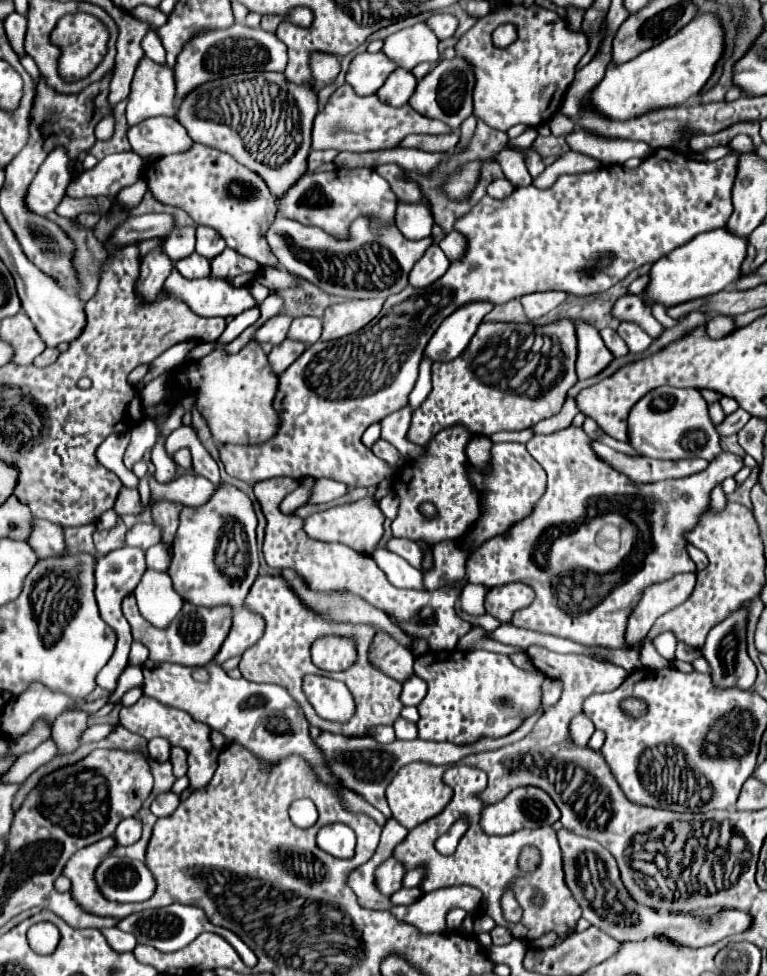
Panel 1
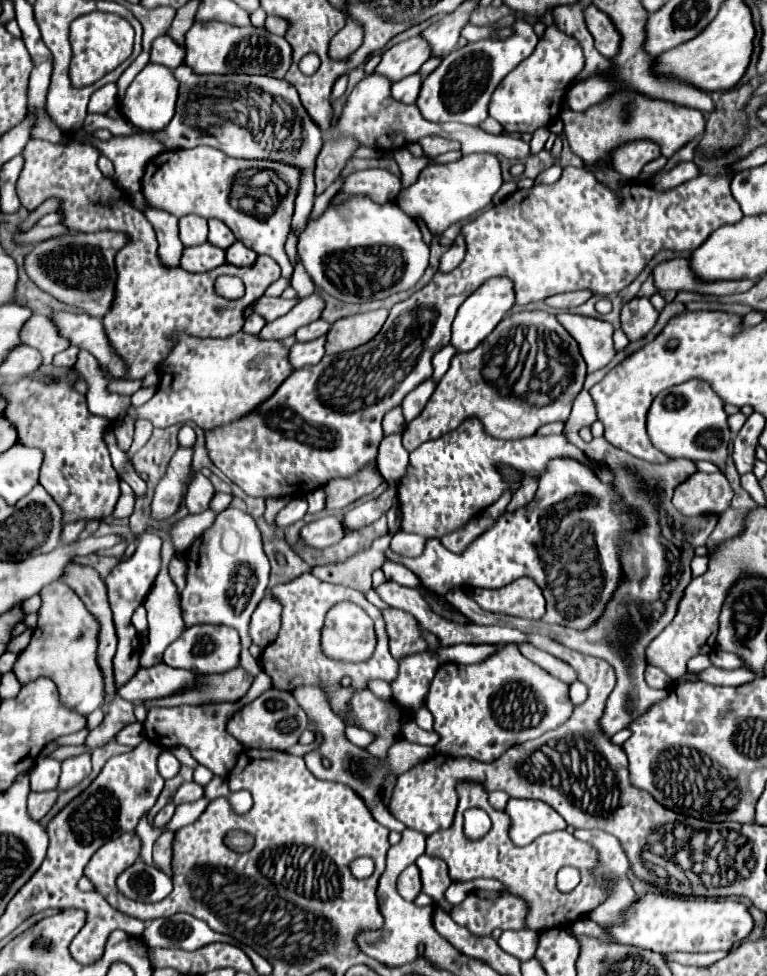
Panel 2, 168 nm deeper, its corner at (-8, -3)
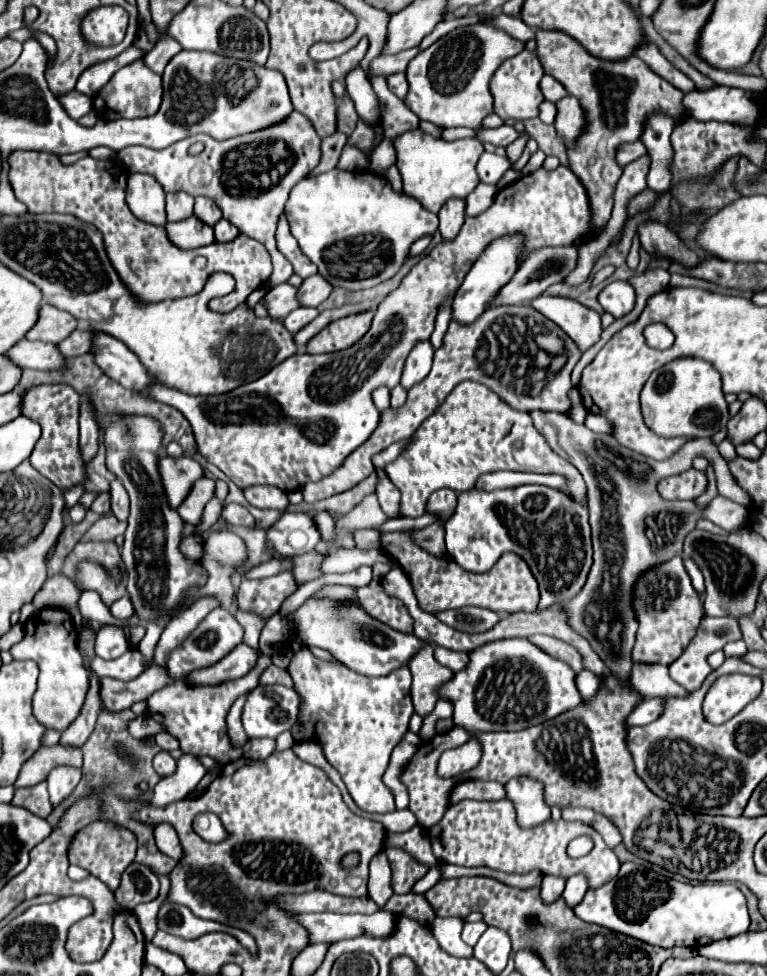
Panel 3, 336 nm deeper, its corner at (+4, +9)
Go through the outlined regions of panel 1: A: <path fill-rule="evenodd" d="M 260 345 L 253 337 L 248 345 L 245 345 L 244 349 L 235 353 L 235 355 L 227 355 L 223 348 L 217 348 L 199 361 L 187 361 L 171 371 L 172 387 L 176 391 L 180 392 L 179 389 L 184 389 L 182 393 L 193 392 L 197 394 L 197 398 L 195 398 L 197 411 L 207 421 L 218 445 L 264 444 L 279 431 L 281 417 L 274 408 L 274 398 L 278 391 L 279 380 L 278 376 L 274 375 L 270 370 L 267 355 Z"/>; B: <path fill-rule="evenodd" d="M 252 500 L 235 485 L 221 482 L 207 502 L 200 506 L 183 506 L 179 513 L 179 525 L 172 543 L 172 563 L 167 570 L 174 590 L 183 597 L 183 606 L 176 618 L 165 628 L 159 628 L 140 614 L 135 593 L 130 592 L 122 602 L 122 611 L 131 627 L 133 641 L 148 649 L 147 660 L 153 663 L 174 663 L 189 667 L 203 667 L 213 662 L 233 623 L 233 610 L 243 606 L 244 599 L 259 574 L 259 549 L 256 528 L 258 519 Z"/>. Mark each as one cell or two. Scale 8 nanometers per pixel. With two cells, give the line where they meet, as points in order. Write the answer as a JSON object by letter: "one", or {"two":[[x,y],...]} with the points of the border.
{"A":"one","B":{"two":[[183,600],[185,599],[192,604],[207,607],[227,604],[232,610]]}}

